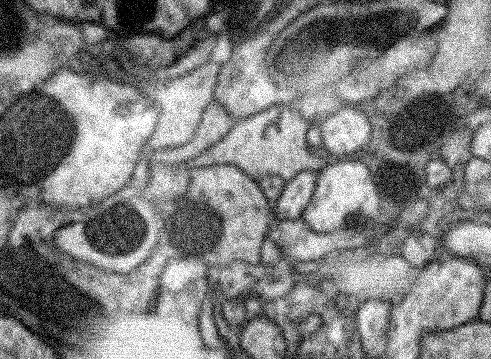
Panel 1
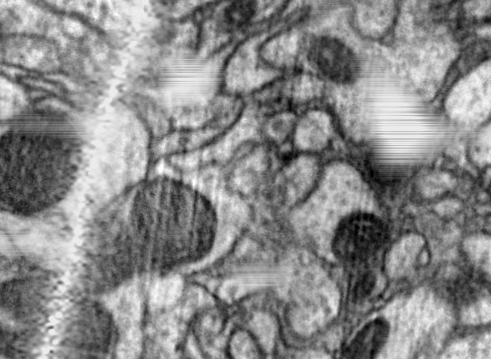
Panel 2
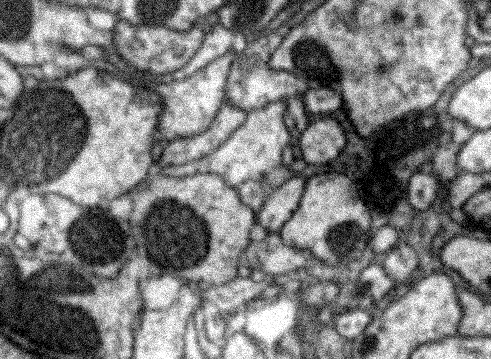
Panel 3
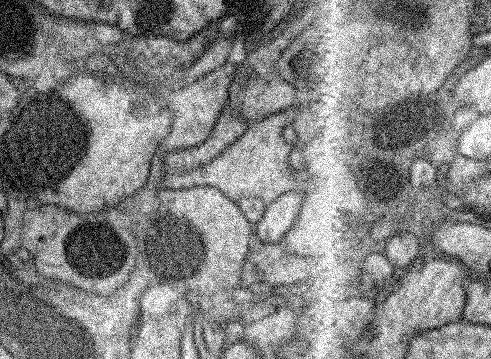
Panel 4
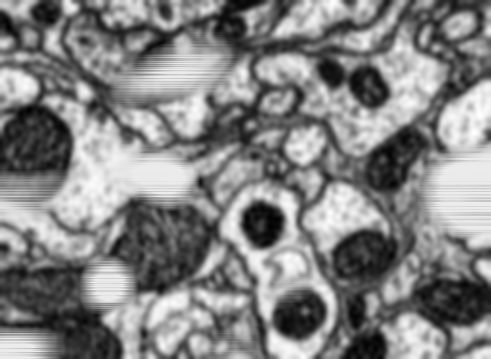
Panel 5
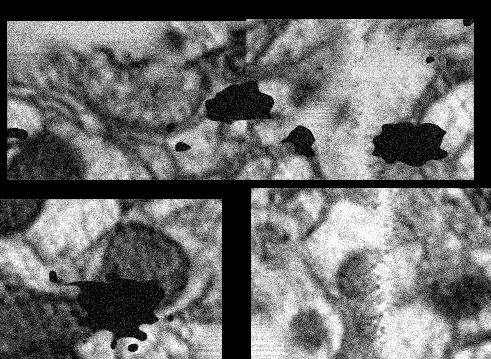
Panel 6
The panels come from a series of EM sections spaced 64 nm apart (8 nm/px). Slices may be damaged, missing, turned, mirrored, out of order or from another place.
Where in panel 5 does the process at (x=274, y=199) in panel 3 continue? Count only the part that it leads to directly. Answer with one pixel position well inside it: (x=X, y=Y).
(x=310, y=181)

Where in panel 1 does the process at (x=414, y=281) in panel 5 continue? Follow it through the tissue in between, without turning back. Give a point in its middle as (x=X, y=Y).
(x=419, y=248)

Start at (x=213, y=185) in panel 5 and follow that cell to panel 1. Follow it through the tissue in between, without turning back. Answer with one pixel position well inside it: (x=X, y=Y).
(x=272, y=187)

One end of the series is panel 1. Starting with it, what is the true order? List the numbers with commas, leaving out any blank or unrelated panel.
1, 4, 3, 2, 6, 5

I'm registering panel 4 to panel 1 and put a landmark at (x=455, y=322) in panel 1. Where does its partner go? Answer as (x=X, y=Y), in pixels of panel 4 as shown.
(x=440, y=321)

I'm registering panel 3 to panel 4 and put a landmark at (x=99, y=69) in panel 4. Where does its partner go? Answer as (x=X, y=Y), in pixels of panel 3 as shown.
(x=101, y=57)

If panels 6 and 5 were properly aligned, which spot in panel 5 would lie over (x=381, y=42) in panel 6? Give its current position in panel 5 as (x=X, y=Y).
(x=403, y=37)

